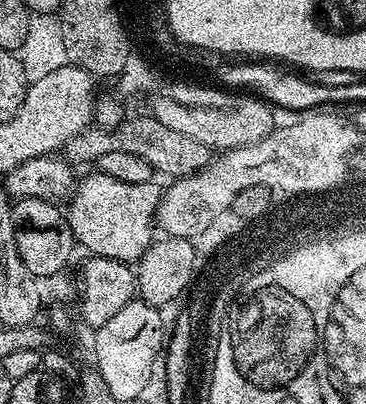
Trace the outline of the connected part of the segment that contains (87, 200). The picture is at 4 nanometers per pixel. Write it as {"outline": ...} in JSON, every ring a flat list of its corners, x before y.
{"outline":[[92,173,78,180,74,195,65,214,75,235,76,244,91,255,134,264,152,245,151,230,156,230,156,211,161,198,161,187,152,181,145,185,129,185,117,177]]}

